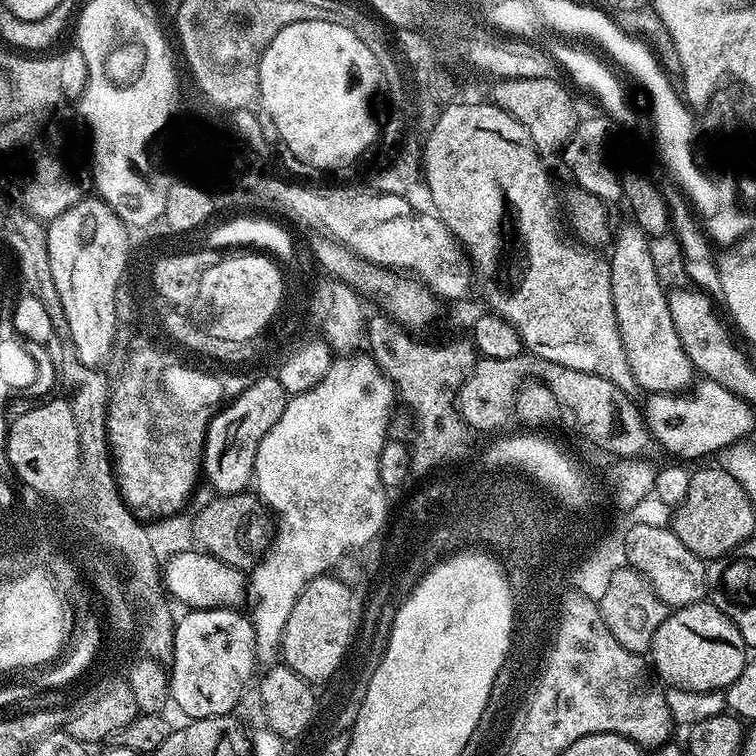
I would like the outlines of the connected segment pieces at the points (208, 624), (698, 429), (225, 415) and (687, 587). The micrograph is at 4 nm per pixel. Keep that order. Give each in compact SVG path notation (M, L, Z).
M232 606L202 608L199 610L185 611L185 616L182 615L175 621L176 633L173 638L173 660L170 663L170 679L172 682L172 699L173 705L177 704L182 711L185 712L185 717L188 720L201 720L202 718L214 718L215 716L226 716L233 711L232 707L240 698L240 690L243 688L244 683L248 680L248 675L252 672L252 662L256 662L258 653L256 651L256 635L252 630L252 621L247 615L244 616Z
M701 379L691 385L689 396L658 392L651 397L646 407L648 428L661 447L668 447L684 460L700 460L703 456L719 454L732 444L741 443L752 432L753 405L730 394L726 386Z
M264 374L260 380L255 381L248 389L231 402L224 404L215 413L208 423L202 461L203 479L205 481L208 479L209 486L214 490L213 493L222 496L233 496L235 492L245 491L253 483L258 446L262 442L262 438L266 438L270 426L274 426L274 422L278 422L278 418L282 418L282 410L288 404L289 399L290 397L280 385L279 379L275 375Z
M633 523L630 528L624 536L622 549L630 554L632 567L647 578L658 598L662 598L662 602L667 604L669 609L699 604L705 599L704 583L708 580L707 574L704 573L705 561L690 550L686 550L686 546L682 546L682 542L671 527L659 528Z

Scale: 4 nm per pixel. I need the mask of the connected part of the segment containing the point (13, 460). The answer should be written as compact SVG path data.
M45 399L37 408L28 408L20 417L13 419L8 426L8 454L11 470L16 471L16 476L28 488L33 488L40 496L56 496L55 487L57 481L66 474L66 460L77 460L80 455L80 431L76 414L72 409L71 403L67 399L52 400Z

